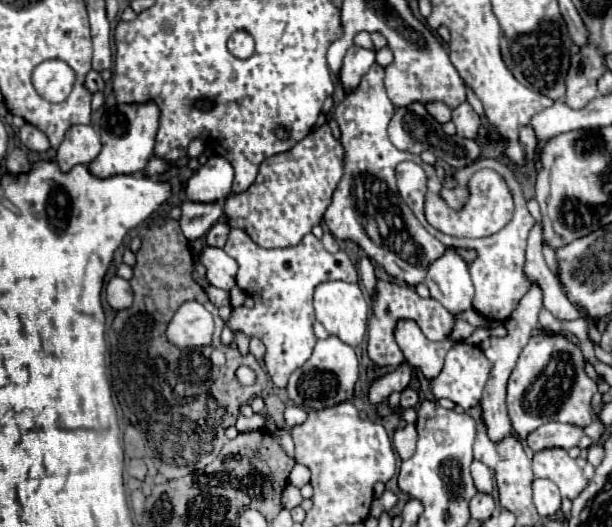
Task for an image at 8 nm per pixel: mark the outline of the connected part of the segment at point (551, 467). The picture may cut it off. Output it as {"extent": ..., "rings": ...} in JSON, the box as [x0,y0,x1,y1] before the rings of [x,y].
{"extent":[532,448,594,500],"rings":[[[552,448],[536,452],[532,458],[536,478],[552,480],[562,496],[574,500],[594,476],[594,466],[588,460],[572,460],[566,450]]]}

